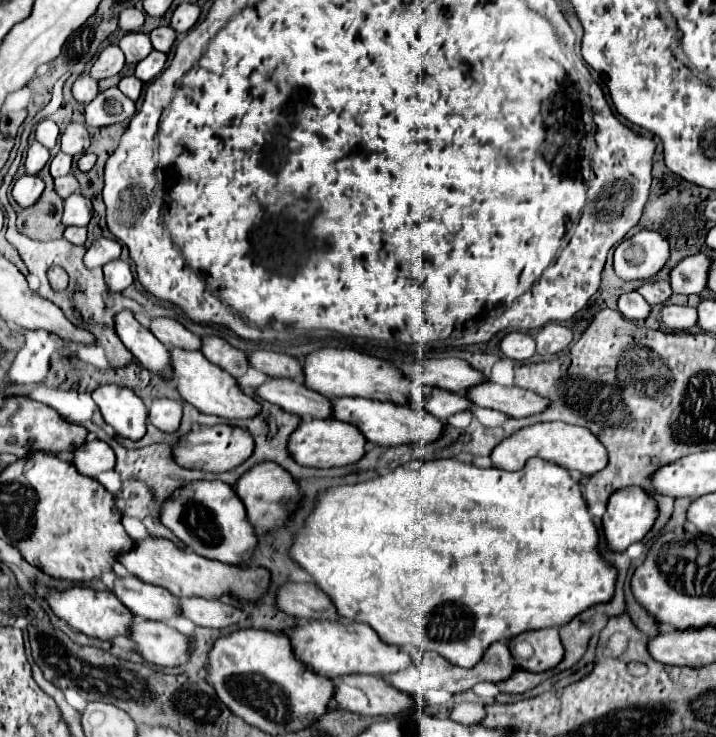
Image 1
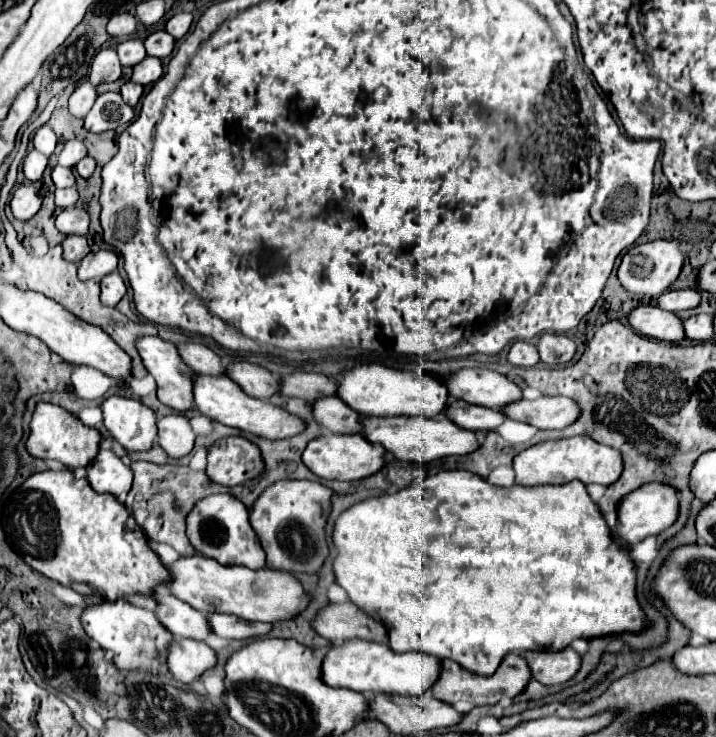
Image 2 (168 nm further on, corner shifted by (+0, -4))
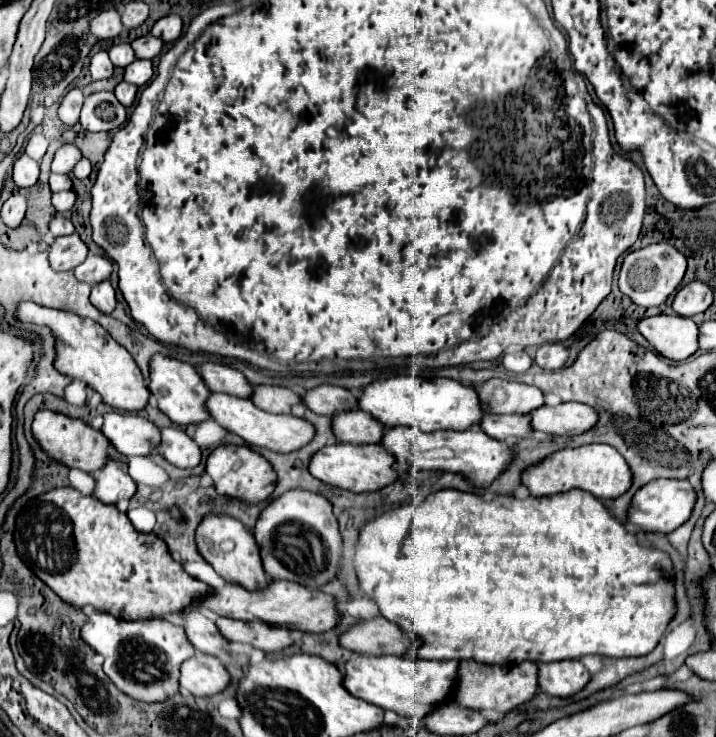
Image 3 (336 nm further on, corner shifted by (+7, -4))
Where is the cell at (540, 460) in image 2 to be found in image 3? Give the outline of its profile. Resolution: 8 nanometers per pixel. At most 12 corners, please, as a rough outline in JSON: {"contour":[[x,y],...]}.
{"contour":[[608,444],[566,446],[522,470],[532,496],[624,494],[632,472]]}

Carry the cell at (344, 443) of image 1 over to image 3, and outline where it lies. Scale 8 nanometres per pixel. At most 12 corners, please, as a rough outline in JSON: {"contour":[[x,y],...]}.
{"contour":[[332,444],[310,460],[326,484],[370,492],[396,480],[380,444]]}

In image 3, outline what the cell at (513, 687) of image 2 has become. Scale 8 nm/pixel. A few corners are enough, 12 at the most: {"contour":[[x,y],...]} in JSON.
{"contour":[[536,662],[458,664],[454,700],[510,712],[538,692]]}

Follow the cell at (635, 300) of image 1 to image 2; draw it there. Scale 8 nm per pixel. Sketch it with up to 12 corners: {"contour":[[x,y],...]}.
{"contour":[[639,306],[629,324],[643,336],[683,342],[683,320],[659,306]]}

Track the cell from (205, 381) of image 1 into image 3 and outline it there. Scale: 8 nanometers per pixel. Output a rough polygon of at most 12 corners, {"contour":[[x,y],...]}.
{"contour":[[210,392],[208,414],[250,446],[292,452],[314,426]]}

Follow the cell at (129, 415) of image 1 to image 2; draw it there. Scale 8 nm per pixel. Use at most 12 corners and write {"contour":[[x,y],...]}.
{"contour":[[123,396],[103,400],[105,428],[127,452],[157,442],[155,412]]}

